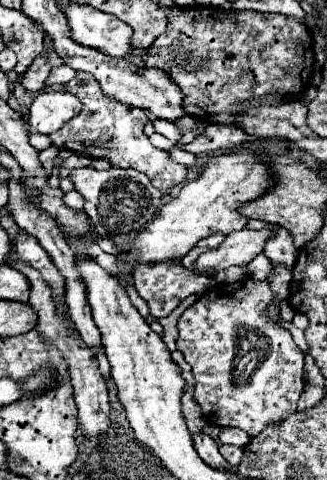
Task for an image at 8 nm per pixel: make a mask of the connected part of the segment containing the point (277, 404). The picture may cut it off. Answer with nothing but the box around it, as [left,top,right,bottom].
[176,277,304,437]

